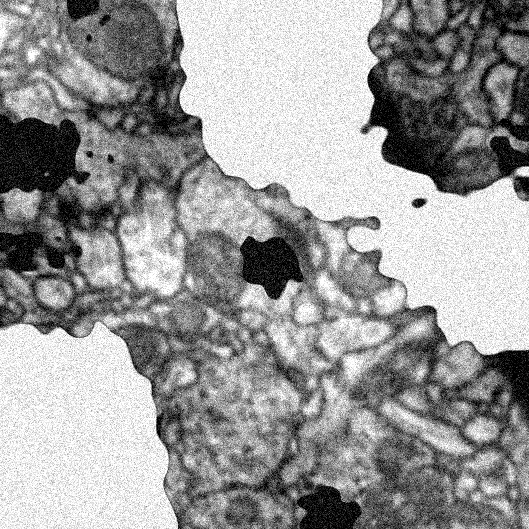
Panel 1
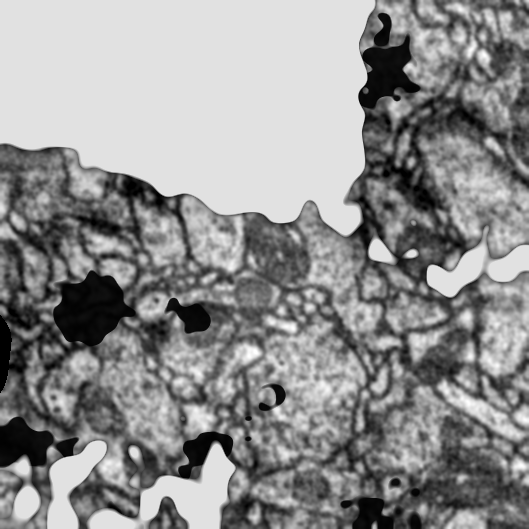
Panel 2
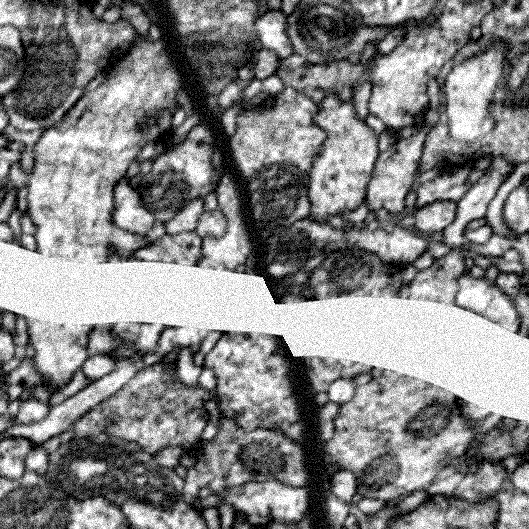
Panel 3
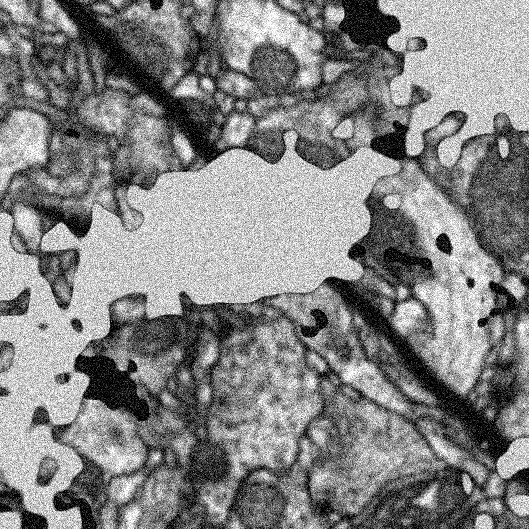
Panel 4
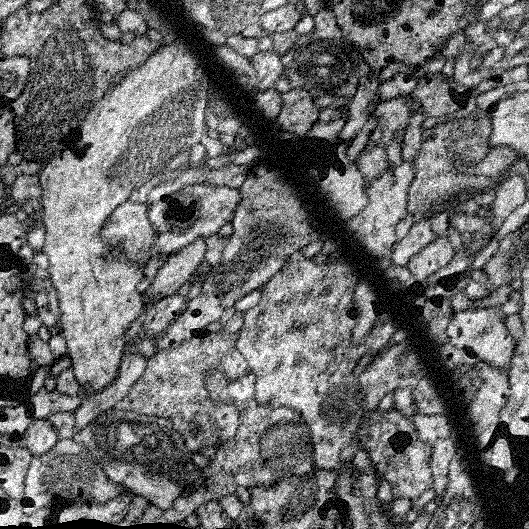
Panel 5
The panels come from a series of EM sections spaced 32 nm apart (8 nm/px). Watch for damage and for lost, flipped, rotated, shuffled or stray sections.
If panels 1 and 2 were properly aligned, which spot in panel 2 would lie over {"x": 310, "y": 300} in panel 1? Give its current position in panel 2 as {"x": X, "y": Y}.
{"x": 373, "y": 278}

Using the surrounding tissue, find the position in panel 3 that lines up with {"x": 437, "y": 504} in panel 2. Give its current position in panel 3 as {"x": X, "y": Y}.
{"x": 125, "y": 483}

